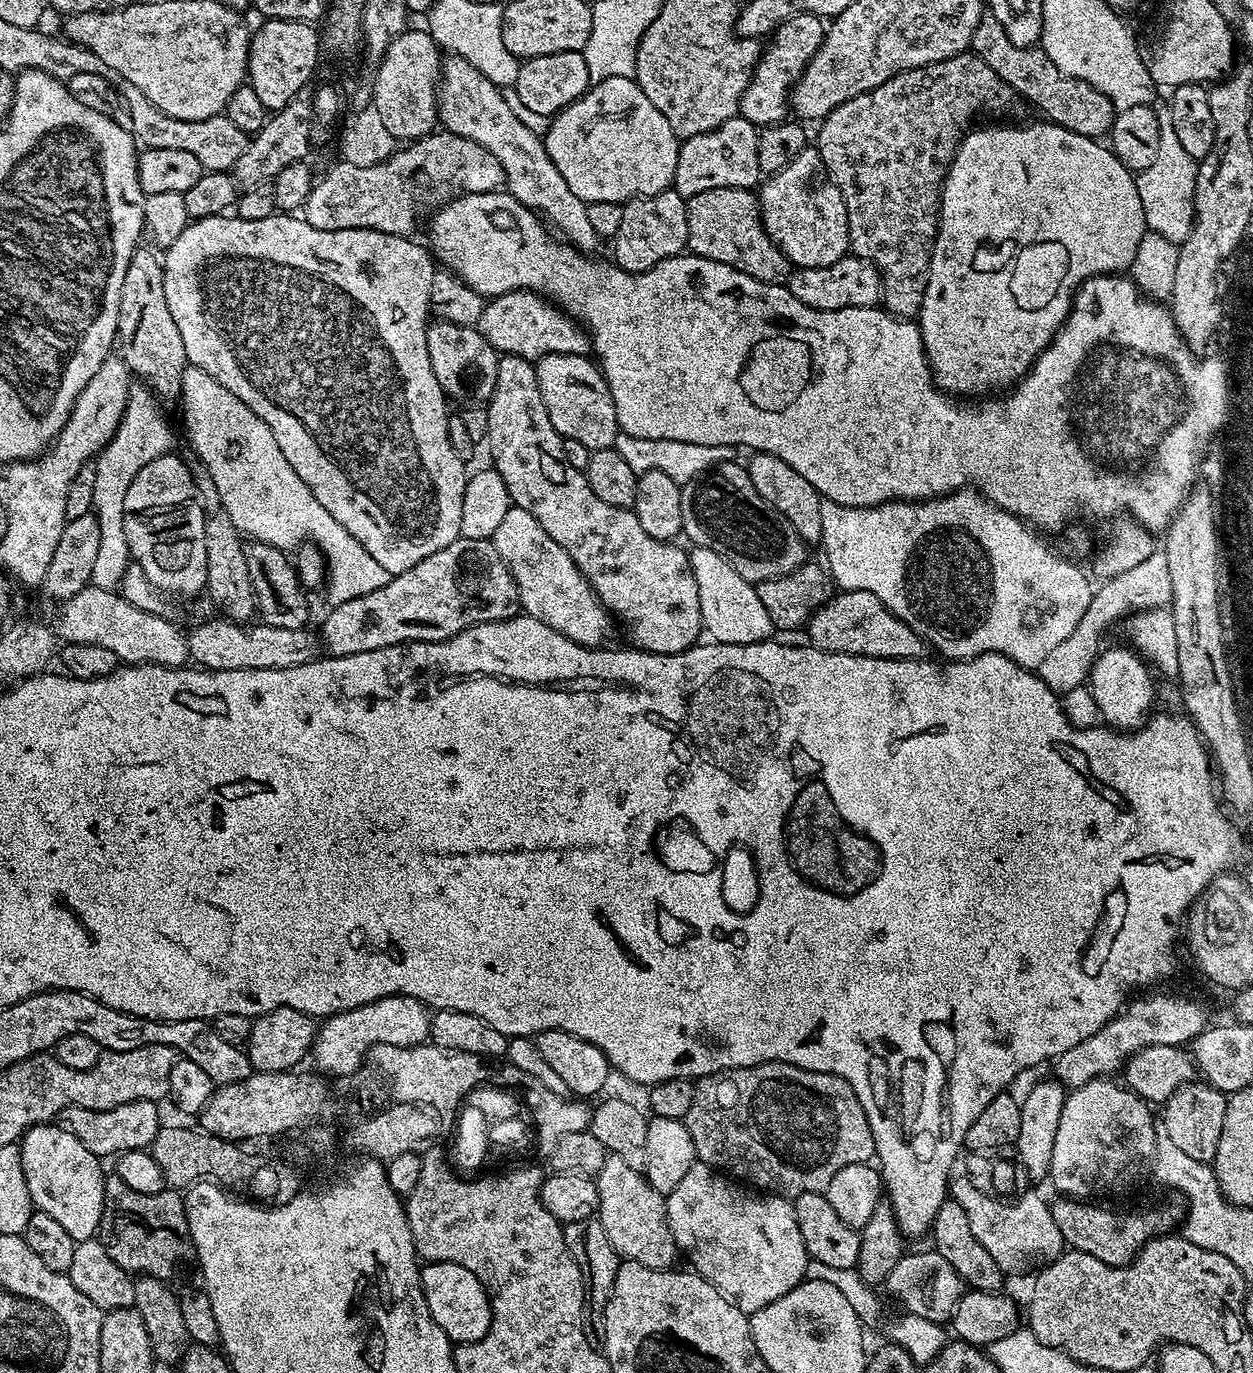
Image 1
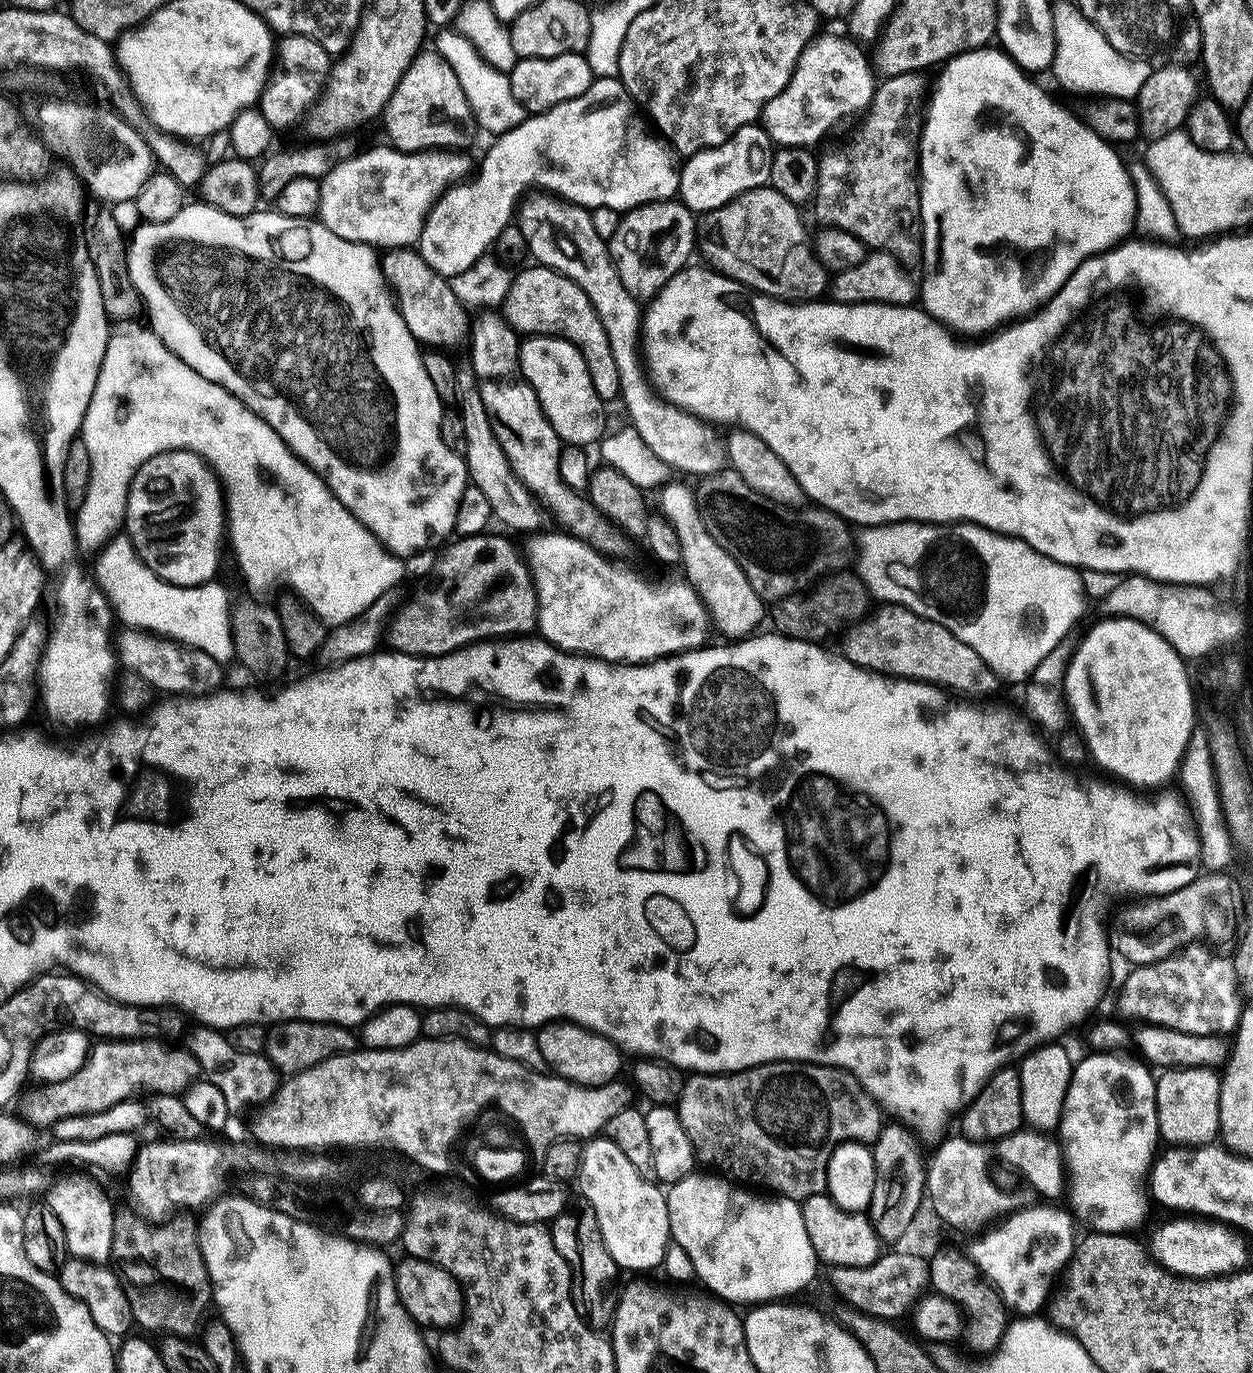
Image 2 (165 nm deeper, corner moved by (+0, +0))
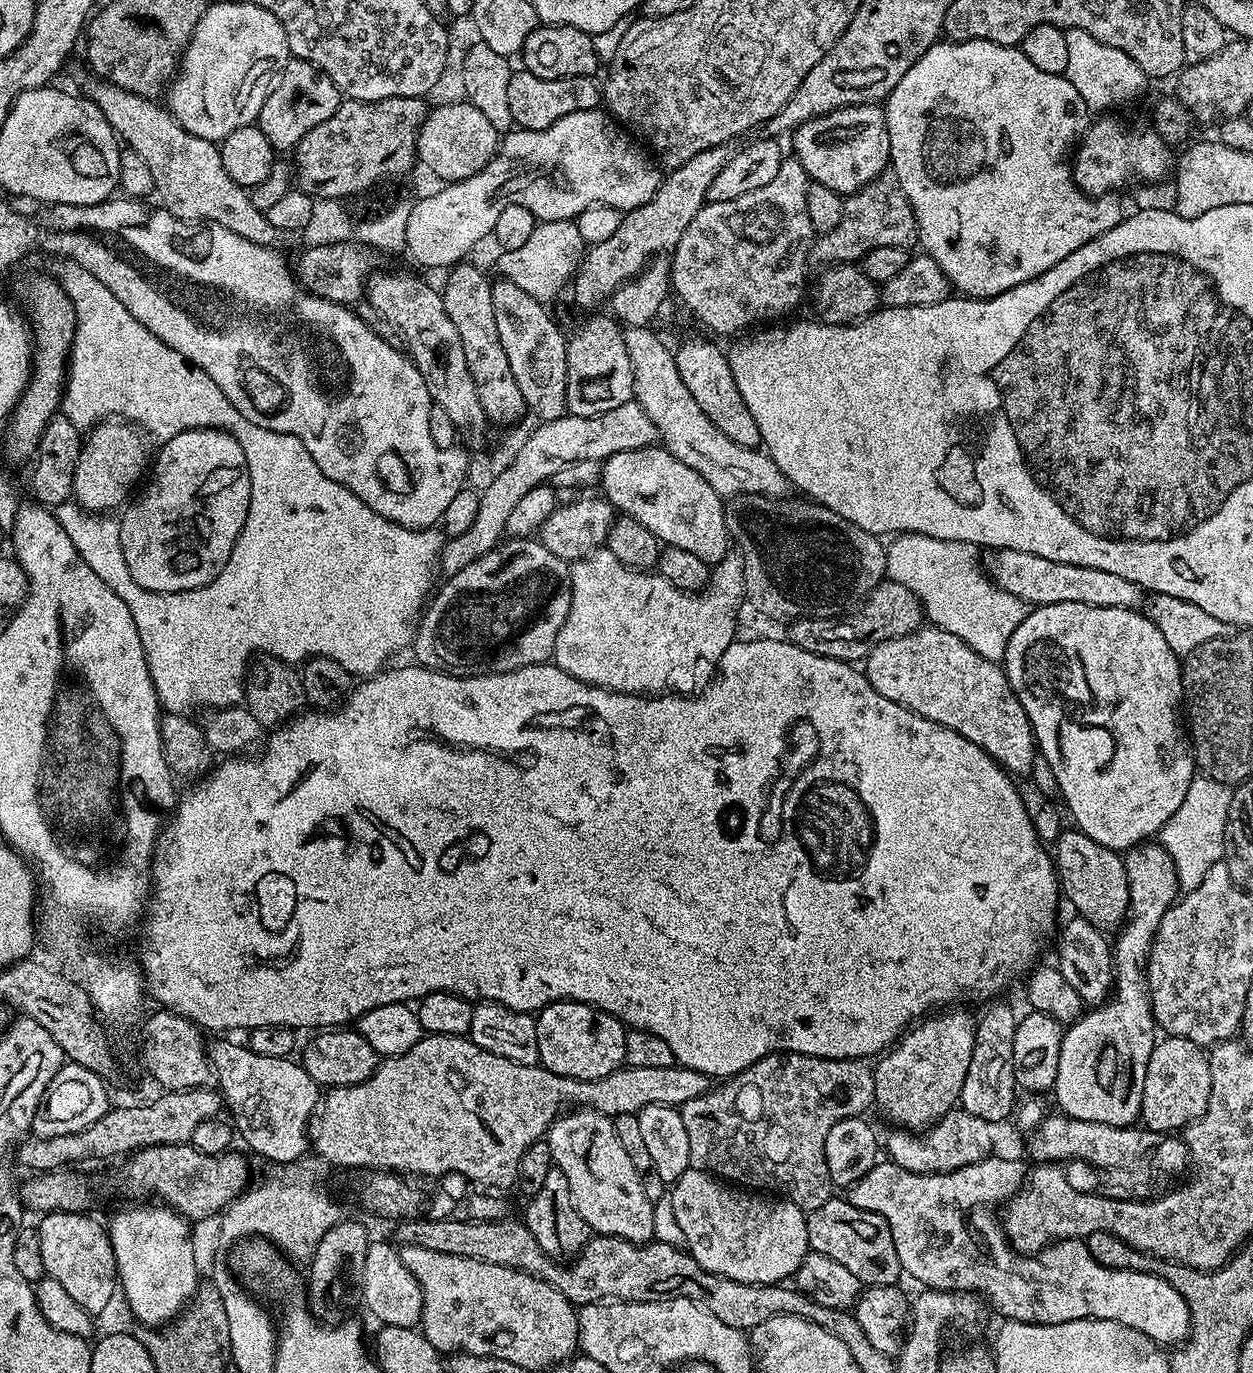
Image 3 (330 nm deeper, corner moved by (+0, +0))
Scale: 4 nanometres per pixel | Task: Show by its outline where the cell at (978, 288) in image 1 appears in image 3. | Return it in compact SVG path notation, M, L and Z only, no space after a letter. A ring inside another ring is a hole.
M989 40L937 42L926 49L922 58L910 66L910 70L906 70L898 86L894 86L894 90L887 96L883 110L888 127L890 172L914 210L919 243L922 248L924 244L923 251L934 258L934 262L944 271L949 285L955 291L957 288L960 291L957 293L965 297L987 300L990 296L997 296L1014 286L1030 282L1046 270L1061 264L1070 254L1074 254L1074 250L1086 246L1086 242L1109 232L1122 219L1119 202L1112 200L1116 198L1089 198L1072 180L1070 153L1083 137L1090 116L1089 109L1080 100L1078 90L1074 90L1065 75L1046 74L1046 70L1038 70L1038 66L1030 63L1030 58L1026 58L1019 46L995 44Z

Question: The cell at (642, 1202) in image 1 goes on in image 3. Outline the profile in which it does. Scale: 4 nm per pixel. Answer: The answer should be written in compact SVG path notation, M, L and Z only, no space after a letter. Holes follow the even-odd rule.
M572 1110L563 1118L553 1120L546 1133L552 1163L562 1170L562 1174L566 1174L566 1182L570 1182L572 1205L578 1214L582 1214L593 1233L617 1236L635 1244L647 1244L654 1237L654 1201L646 1194L642 1173L636 1169L634 1162L630 1162L630 1154L622 1150L618 1130L614 1130L612 1122L613 1117L591 1110Z

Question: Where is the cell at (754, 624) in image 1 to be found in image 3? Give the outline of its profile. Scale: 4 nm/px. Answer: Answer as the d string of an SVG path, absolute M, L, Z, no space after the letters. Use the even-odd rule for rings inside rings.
M651 446L614 453L603 461L599 469L598 484L604 487L603 499L607 500L617 513L642 522L646 530L657 536L661 545L690 550L690 554L702 558L709 566L715 566L720 559L729 555L730 541L724 521L724 500L712 489L710 482L702 478L702 474L675 460L667 448Z

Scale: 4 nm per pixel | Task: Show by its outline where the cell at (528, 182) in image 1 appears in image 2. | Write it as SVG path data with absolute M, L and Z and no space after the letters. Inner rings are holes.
M544 198L548 200L530 200L526 204L521 203L518 208L518 227L524 235L524 244L528 252L533 256L537 265L552 268L560 272L566 278L570 278L590 298L598 318L602 318L602 326L606 330L606 338L610 338L610 350L614 350L614 362L618 362L618 378L620 379L620 396L628 407L628 416L631 427L638 430L642 442L658 454L662 462L668 464L669 469L680 472L689 472L695 478L715 476L726 464L726 449L721 433L716 433L711 423L686 408L665 399L658 394L657 389L644 377L646 368L642 362L642 308L636 299L628 293L626 286L622 286L622 278L618 278L616 268L612 265L612 255L608 253L608 245L594 230L592 213L589 209L579 205L563 202L558 198Z

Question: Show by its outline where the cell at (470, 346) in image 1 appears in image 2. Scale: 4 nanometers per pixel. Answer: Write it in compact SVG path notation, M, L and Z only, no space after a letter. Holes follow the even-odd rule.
M393 248L385 251L382 256L382 277L385 285L394 293L398 301L398 314L406 322L410 334L424 346L448 346L450 342L460 340L469 335L470 316L464 305L454 298L451 283L441 273L435 272L420 256L419 251L407 248Z

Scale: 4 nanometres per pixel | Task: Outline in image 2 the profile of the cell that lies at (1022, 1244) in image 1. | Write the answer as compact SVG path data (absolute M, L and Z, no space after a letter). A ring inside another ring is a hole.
M956 1134L953 1140L946 1141L933 1156L931 1153L927 1161L926 1196L930 1201L931 1211L935 1212L945 1225L954 1224L962 1228L966 1224L986 1220L995 1212L1003 1213L1009 1207L1007 1198L996 1193L991 1178L984 1176L980 1169L980 1156L976 1153L979 1148L982 1148L981 1141Z

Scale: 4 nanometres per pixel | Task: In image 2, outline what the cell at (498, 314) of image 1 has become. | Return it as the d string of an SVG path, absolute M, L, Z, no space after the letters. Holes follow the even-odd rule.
M531 266L512 279L510 294L506 294L502 315L511 328L520 334L558 336L570 342L580 351L590 370L590 382L601 400L611 402L620 396L618 362L614 362L614 350L610 350L610 338L602 326L602 318L594 310L590 298L570 278L543 266Z

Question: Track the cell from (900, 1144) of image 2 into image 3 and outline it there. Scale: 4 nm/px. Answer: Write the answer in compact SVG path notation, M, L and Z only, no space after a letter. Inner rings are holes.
M940 1010L913 1023L875 1061L872 1077L876 1104L884 1107L885 1114L896 1123L893 1125L901 1129L927 1130L959 1105L976 1041L976 1020L968 1012L952 1011L956 1010Z

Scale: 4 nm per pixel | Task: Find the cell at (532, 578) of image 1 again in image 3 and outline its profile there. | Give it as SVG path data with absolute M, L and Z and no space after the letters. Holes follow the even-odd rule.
M597 550L591 555L584 556L575 561L570 568L570 579L572 582L572 601L570 602L570 614L566 614L566 622L562 630L558 630L556 639L556 650L554 653L554 663L566 674L578 678L582 682L592 684L596 688L608 688L611 692L627 692L629 694L660 694L665 690L684 690L688 680L684 675L695 666L699 660L712 660L719 662L722 654L737 639L736 636L736 615L740 612L740 607L745 607L746 597L744 595L744 567L739 554L729 554L720 559L711 569L710 579L706 587L693 594L683 592L681 588L676 588L664 576L652 570L637 570L627 568L614 554L607 550Z

